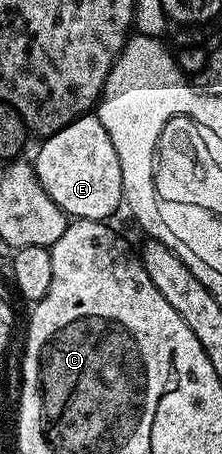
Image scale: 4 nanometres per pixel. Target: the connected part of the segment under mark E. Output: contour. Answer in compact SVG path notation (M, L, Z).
M90 111L83 114L82 117L76 117L67 127L63 127L55 135L44 138L40 144L41 150L38 151L37 158L32 158L31 164L33 169L37 172L39 183L45 188L47 195L51 195L51 199L63 210L66 218L76 219L78 221L108 222L110 220L109 216L111 216L117 208L122 208L125 192L123 191L123 171L119 167L119 155L115 151L115 143L111 143L111 135L107 135L107 127L103 127L101 118L97 116L96 112Z

